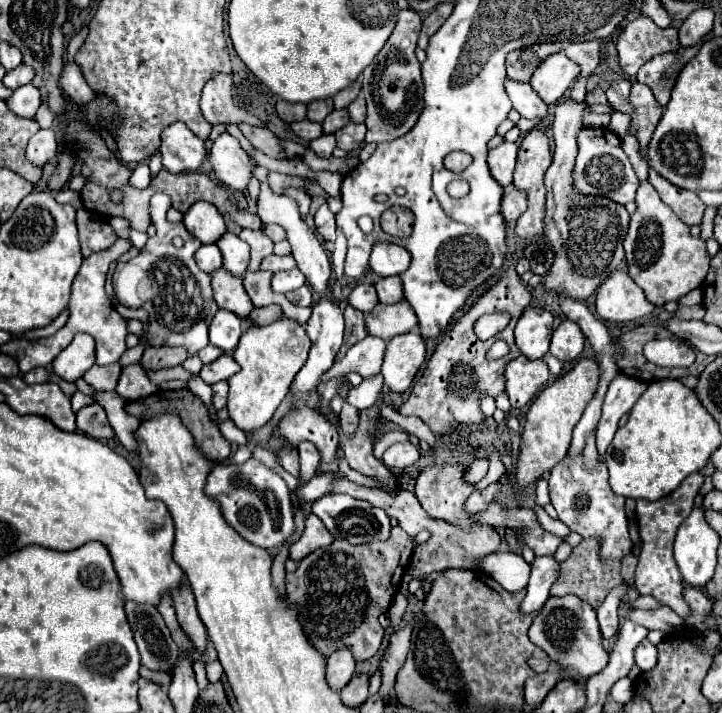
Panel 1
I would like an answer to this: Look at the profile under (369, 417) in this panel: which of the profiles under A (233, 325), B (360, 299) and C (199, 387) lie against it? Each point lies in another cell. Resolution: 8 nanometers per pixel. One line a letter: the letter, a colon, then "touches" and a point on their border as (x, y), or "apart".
A: apart
B: apart
C: apart

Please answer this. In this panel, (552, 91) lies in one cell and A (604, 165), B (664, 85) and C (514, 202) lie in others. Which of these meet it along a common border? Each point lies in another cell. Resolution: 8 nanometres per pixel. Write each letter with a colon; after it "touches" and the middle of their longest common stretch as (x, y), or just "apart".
A: apart
B: apart
C: apart

